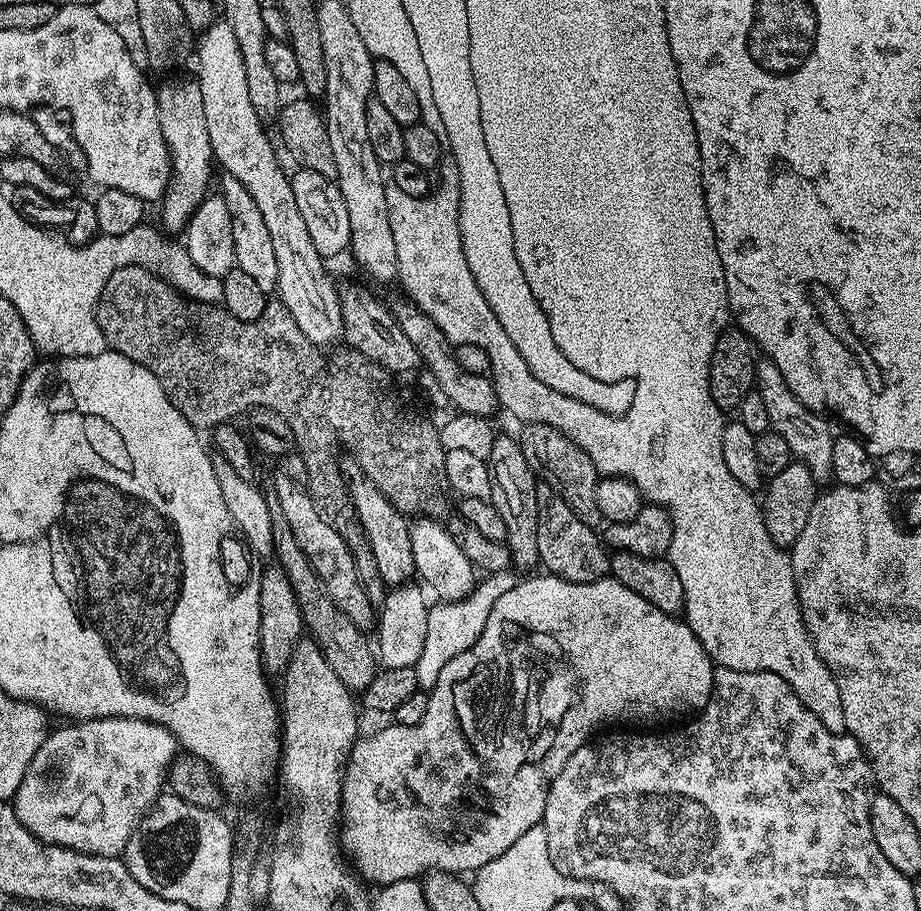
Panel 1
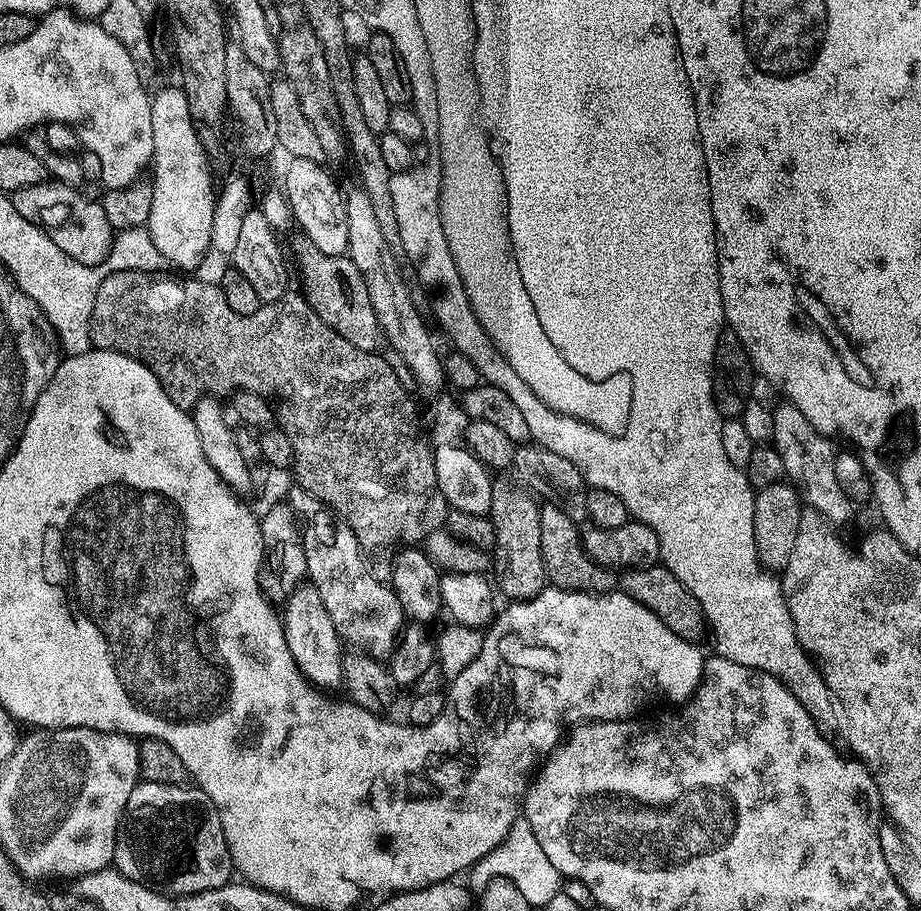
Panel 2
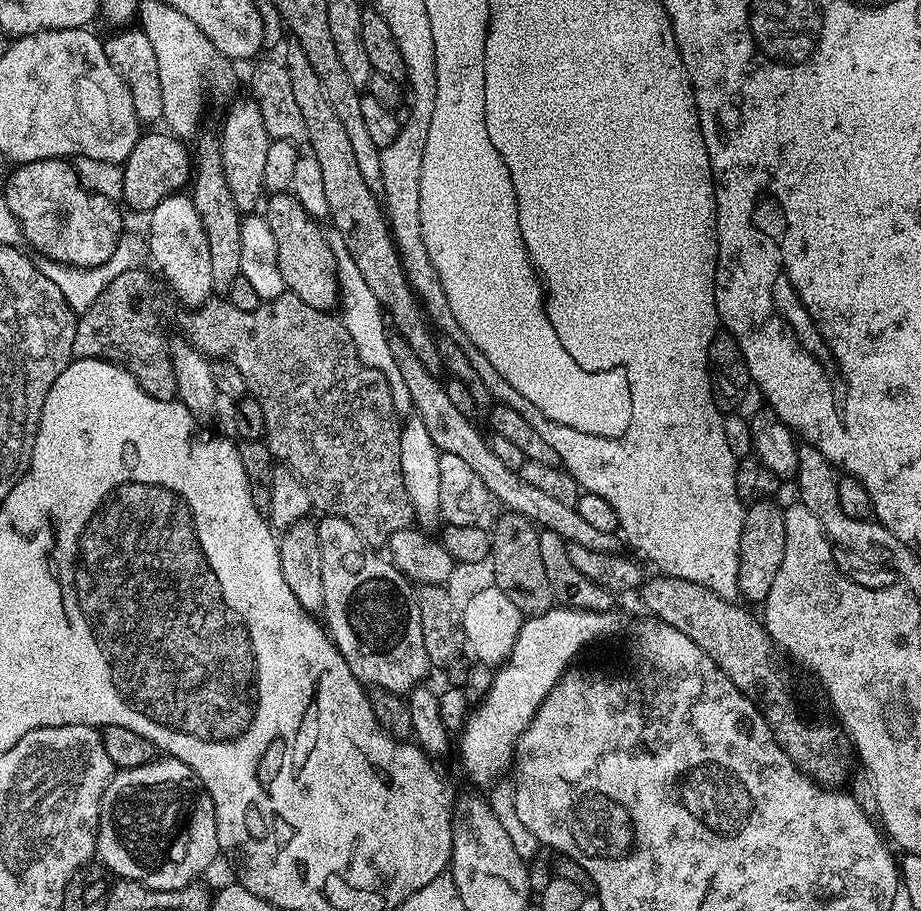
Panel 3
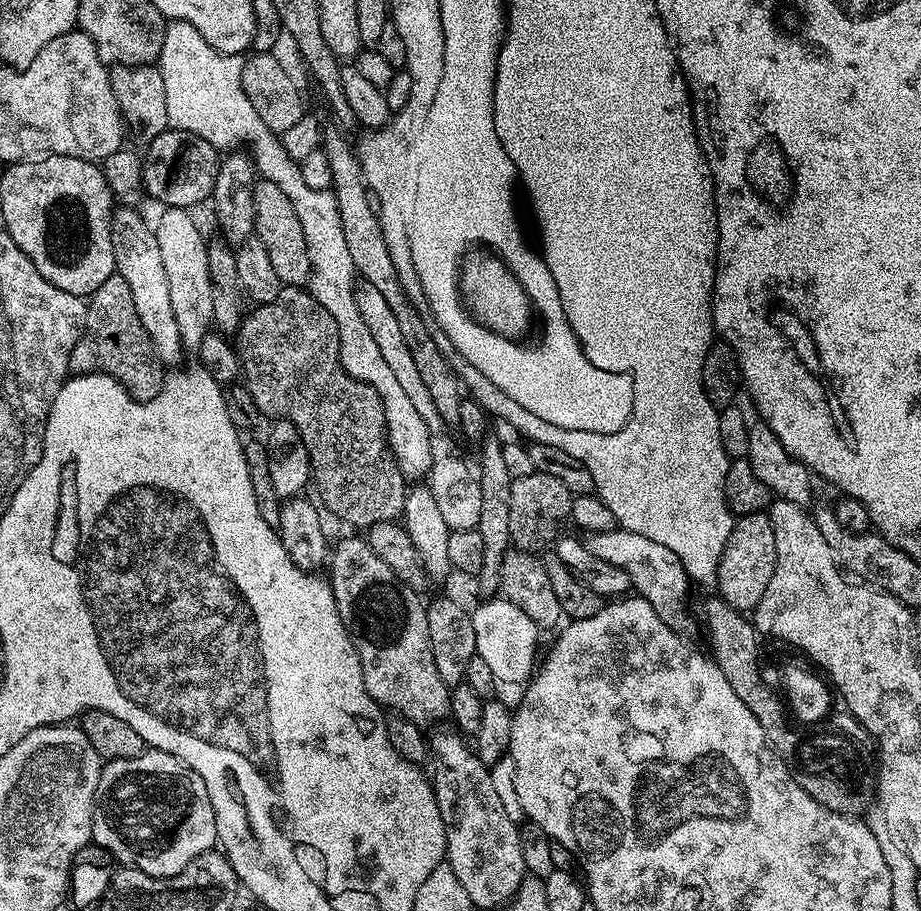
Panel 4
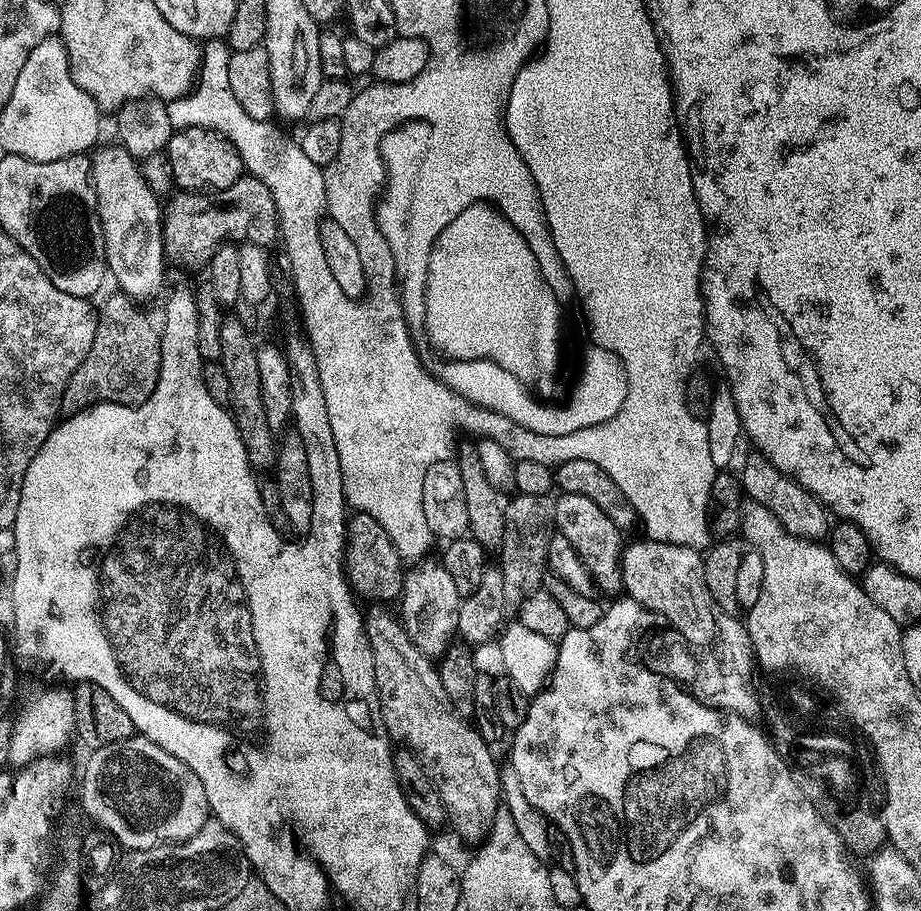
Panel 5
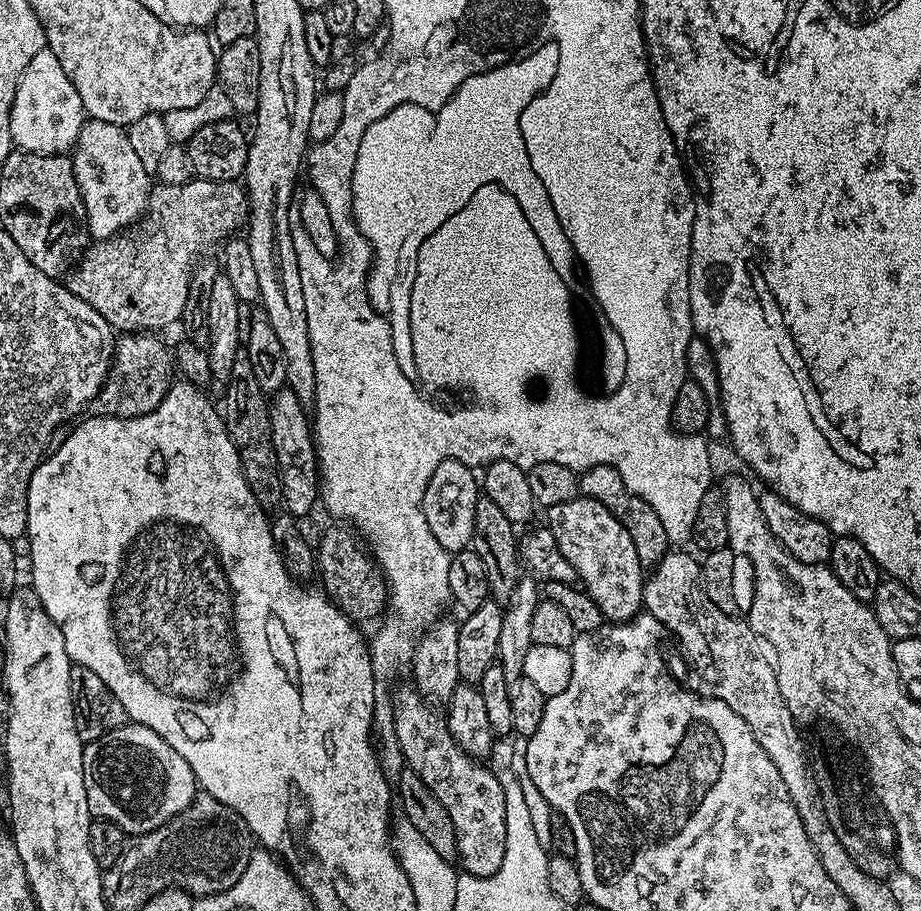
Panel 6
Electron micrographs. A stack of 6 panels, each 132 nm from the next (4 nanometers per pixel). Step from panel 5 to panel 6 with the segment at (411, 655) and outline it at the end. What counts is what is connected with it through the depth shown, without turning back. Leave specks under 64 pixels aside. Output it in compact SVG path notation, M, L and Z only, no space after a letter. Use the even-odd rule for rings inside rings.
M409 686L409 688L400 688L397 690L396 697L392 700L392 716L390 716L390 723L394 726L394 730L396 731L396 741L400 746L400 753L404 756L405 765L407 765L411 771L416 772L418 778L422 778L422 782L426 782L426 786L430 786L430 791L433 792L434 798L438 798L438 802L442 802L442 806L446 806L446 814L450 814L450 822L454 822L454 830L458 834L456 855L458 857L459 867L470 876L477 876L478 878L493 876L494 874L498 874L498 870L502 866L502 858L506 858L506 794L500 785L499 775L497 775L495 771L492 773L491 770L487 768L489 766L487 763L476 760L473 756L466 755L465 752L460 749L458 742L454 742L454 738L450 734L447 719L445 719L441 713L439 716L435 710L437 711L429 701L425 700L424 697L420 695L415 687Z

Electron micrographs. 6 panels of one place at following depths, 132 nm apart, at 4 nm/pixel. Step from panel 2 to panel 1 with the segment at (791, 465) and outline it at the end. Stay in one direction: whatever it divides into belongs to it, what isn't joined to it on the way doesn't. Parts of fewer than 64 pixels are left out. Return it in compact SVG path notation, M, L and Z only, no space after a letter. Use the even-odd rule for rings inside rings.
M760 358L756 361L756 383L755 391L759 392L762 402L766 402L766 418L768 427L771 431L776 432L782 438L786 438L786 446L790 446L793 457L799 463L805 464L812 476L818 482L827 481L832 474L832 463L830 462L830 450L834 432L828 429L828 424L824 421L825 417L818 412L812 412L786 386L786 378L774 366L774 362L767 358Z

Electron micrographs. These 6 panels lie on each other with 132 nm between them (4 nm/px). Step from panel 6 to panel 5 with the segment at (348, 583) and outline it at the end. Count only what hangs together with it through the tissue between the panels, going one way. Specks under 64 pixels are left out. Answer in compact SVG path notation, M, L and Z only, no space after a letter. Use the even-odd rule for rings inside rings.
M353 511L351 515L349 515L347 526L346 575L348 577L349 585L351 585L361 597L364 595L370 600L374 599L372 600L374 602L395 601L400 593L404 591L404 573L406 571L406 564L398 554L398 550L390 538L390 534L386 534L386 530L382 530L382 526L378 526L378 522L374 522L374 518L370 518L370 514L366 514L365 512Z

